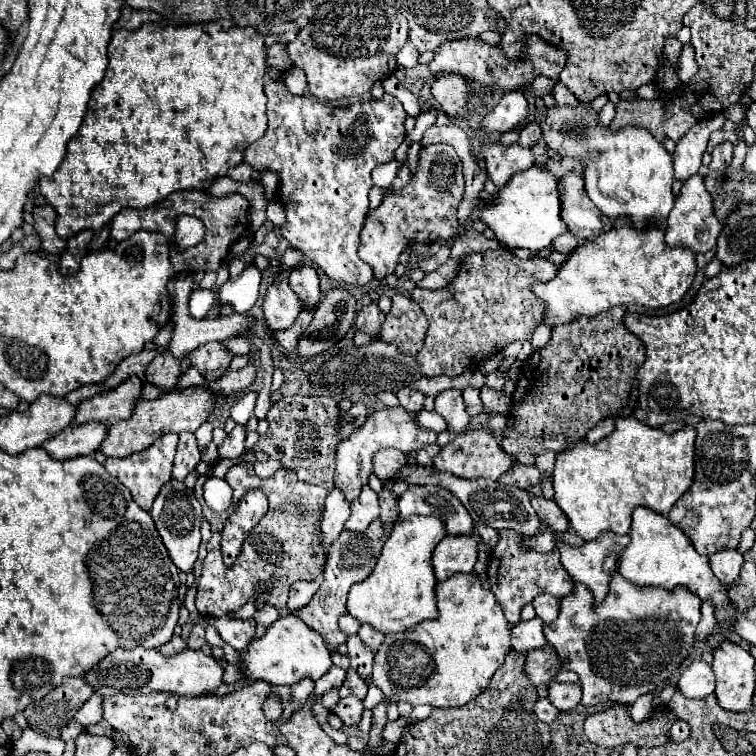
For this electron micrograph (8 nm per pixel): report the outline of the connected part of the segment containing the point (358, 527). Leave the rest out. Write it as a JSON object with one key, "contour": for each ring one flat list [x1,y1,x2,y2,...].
{"contour":[[368,485,362,489,360,497,352,503,352,513,350,519,346,521,348,531,366,531,368,525,378,519,380,515,380,507,378,507,378,493,372,491]]}

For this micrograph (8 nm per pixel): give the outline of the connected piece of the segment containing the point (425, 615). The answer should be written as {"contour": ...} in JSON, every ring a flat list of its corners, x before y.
{"contour":[[414,515,412,519,398,521,368,579,352,585,348,593,348,613,380,633,400,633,424,619,436,619,436,577,430,557,444,535,444,525,434,517]]}

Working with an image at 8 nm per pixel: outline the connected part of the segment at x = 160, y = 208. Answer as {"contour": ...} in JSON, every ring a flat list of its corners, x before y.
{"contour":[[192,189,192,191,176,191,170,197,166,197,164,201,148,207,148,209,124,209,120,211,120,215,116,215,112,219,110,225,110,235,116,241,128,239,134,233,138,233,140,229,148,229,154,233,160,233,170,241,174,239,174,225,176,225,176,217,180,215,194,215,198,217,204,227,206,227,206,235,202,239,202,243,190,247,184,253,174,253,172,251,172,269,176,273,190,273,190,271,218,271,220,269,220,261,230,253,232,243,236,243,242,235,244,235,244,217,248,213,248,201,240,195,228,195,228,197,212,197,206,191,200,189]]}

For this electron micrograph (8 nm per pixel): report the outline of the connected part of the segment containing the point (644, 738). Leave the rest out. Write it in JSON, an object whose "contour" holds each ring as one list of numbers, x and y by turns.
{"contour":[[616,703,604,711,598,711,594,715,588,715,586,721,584,721,584,733,586,737,594,743,594,745,600,745,600,747,608,747,608,749,614,749,618,745,626,745,626,743,632,743,636,747,660,747,660,745,666,745,670,739,670,727,672,723,676,721,678,717,674,715,674,711,670,707,656,707,652,711,652,715,648,719,644,719,642,723,636,723,632,717,630,717,630,711,626,705,620,705]]}

